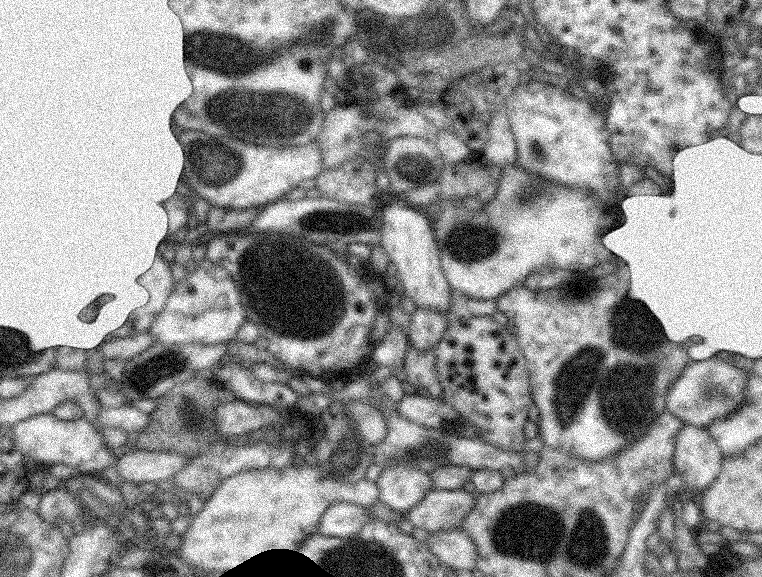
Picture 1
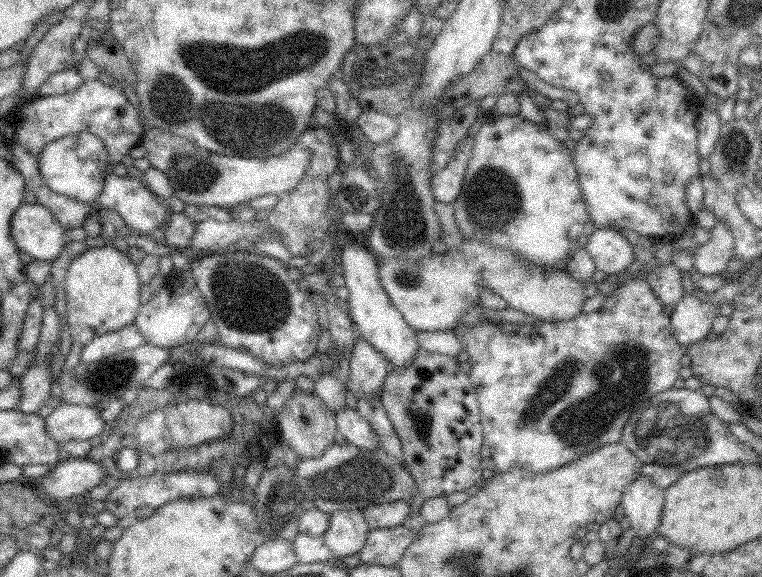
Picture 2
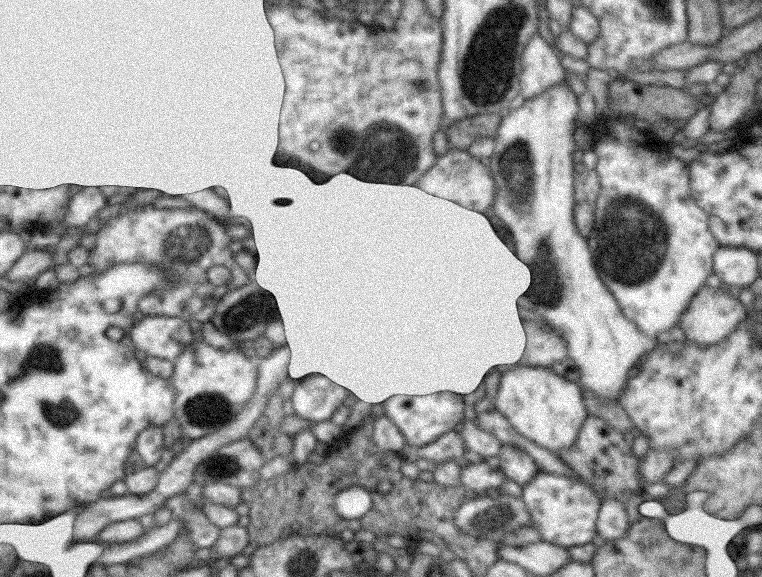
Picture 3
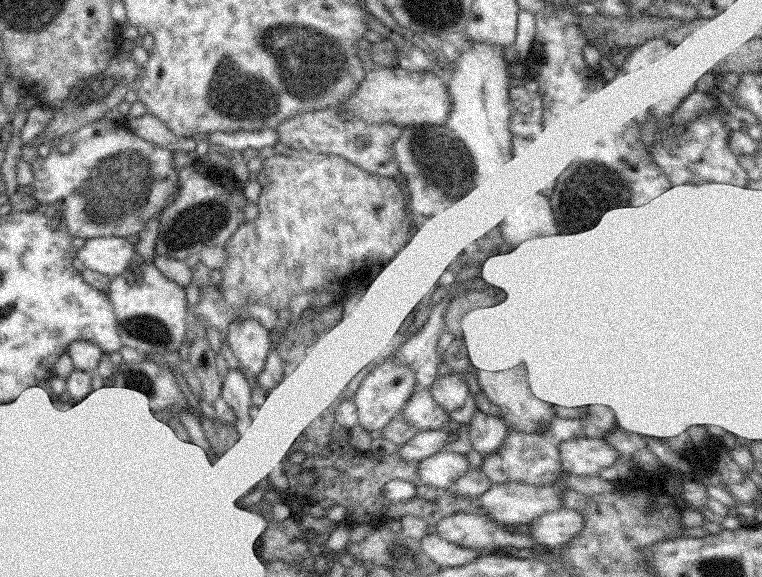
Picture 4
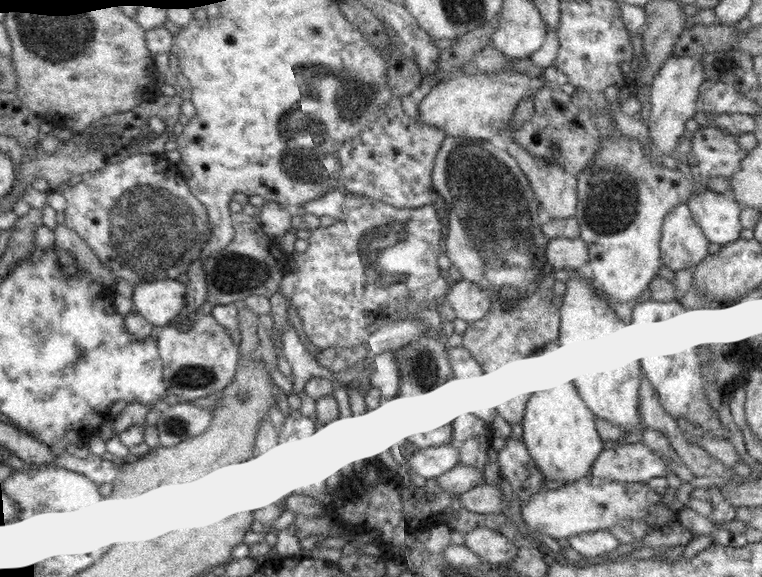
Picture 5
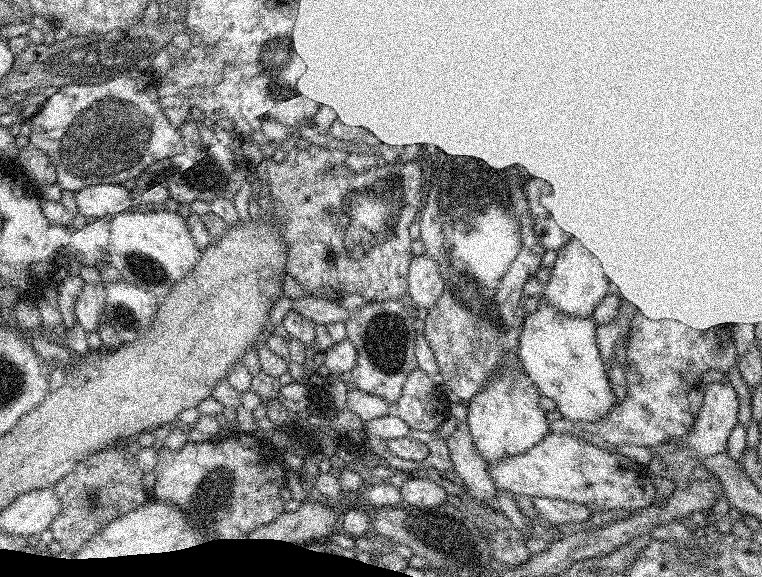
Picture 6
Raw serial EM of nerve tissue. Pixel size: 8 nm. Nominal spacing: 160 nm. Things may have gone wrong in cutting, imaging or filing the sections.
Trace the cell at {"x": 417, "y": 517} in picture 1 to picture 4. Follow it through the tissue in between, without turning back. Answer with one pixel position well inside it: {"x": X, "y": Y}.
{"x": 552, "y": 530}

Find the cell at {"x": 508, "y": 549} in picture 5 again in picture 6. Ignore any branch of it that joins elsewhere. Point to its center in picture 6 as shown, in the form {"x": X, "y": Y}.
{"x": 418, "y": 492}

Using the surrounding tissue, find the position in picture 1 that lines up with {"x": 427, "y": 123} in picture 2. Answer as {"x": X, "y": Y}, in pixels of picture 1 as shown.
{"x": 465, "y": 95}

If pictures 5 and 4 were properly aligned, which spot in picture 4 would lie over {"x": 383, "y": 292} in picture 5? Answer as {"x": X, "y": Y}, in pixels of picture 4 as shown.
{"x": 343, "y": 287}

